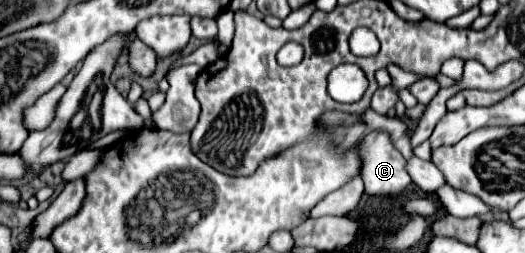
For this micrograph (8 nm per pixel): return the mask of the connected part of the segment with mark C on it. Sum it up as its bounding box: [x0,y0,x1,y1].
[357,130,411,196]

